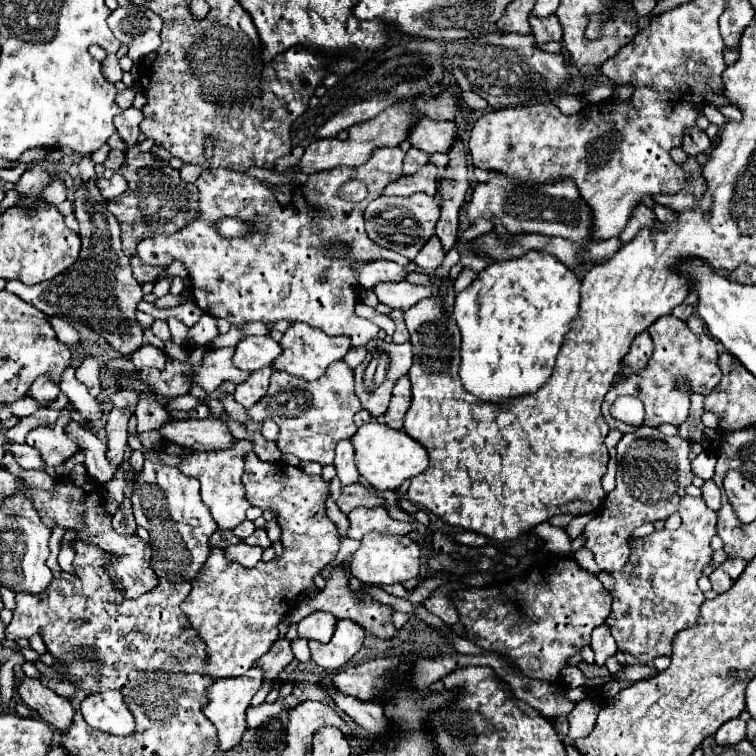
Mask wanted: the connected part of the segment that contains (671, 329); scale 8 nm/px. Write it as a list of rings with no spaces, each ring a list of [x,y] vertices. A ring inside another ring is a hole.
[[[661,316],[657,322],[649,326],[649,334],[653,338],[655,350],[653,356],[649,358],[647,366],[643,372],[629,372],[625,370],[625,390],[611,390],[605,396],[603,402],[603,416],[611,428],[621,430],[623,434],[635,432],[637,428],[631,424],[625,424],[621,420],[615,420],[611,416],[611,406],[621,394],[629,394],[639,398],[645,404],[645,426],[659,426],[659,424],[675,424],[681,426],[689,418],[689,394],[683,394],[675,388],[677,378],[685,378],[695,392],[711,392],[719,380],[721,380],[721,368],[717,364],[717,342],[709,334],[693,334],[687,324],[675,316]],[[617,392],[617,394],[613,394]]]

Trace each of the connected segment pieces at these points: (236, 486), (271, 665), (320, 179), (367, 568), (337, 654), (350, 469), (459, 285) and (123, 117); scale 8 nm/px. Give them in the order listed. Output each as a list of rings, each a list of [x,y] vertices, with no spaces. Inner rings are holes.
[[[237,440],[237,448],[217,450],[215,454],[193,452],[191,458],[187,458],[179,464],[181,472],[185,472],[187,476],[193,476],[201,482],[201,498],[209,506],[219,528],[235,528],[237,524],[241,524],[245,520],[247,508],[251,506],[243,494],[243,482],[241,482],[243,460],[249,452],[253,452],[253,442]]]
[[[277,638],[273,646],[269,648],[267,654],[263,654],[257,662],[257,666],[263,668],[265,672],[265,684],[271,684],[279,672],[293,660],[293,650],[291,650],[291,640],[287,638]]]
[[[377,148],[373,150],[371,158],[357,168],[349,168],[349,166],[337,166],[333,170],[325,170],[319,174],[311,174],[307,180],[307,196],[305,196],[305,186],[301,190],[301,186],[293,192],[293,202],[291,206],[283,208],[275,194],[257,178],[251,178],[245,172],[235,172],[235,170],[203,170],[203,174],[199,176],[199,180],[195,182],[195,186],[199,188],[199,208],[201,208],[201,216],[197,220],[193,220],[191,224],[187,224],[185,228],[181,228],[179,232],[175,232],[173,236],[163,236],[163,234],[153,234],[149,238],[143,238],[137,244],[137,256],[149,264],[149,266],[159,266],[163,270],[167,270],[173,262],[181,262],[187,270],[189,270],[189,280],[191,280],[191,294],[195,304],[217,318],[225,318],[229,320],[229,324],[243,324],[249,320],[261,320],[265,324],[273,324],[277,320],[289,320],[289,322],[305,322],[313,328],[323,330],[329,336],[349,336],[353,338],[353,346],[363,346],[367,344],[375,334],[379,334],[379,326],[355,316],[353,306],[357,302],[357,288],[359,282],[355,278],[355,272],[351,270],[351,262],[349,260],[341,260],[341,258],[329,258],[325,254],[325,248],[331,246],[333,242],[345,242],[351,246],[353,254],[351,260],[357,262],[365,262],[365,260],[373,260],[373,258],[385,258],[385,260],[393,260],[401,266],[407,266],[409,260],[401,254],[395,254],[393,250],[381,248],[379,244],[375,244],[365,228],[363,228],[363,212],[367,208],[367,204],[371,200],[375,200],[377,196],[381,196],[381,190],[385,188],[385,184],[397,180],[403,176],[403,162],[401,162],[401,148]],[[347,180],[361,180],[369,194],[363,202],[353,204],[347,200],[339,198],[339,188],[347,182]],[[223,217],[239,217],[247,223],[257,223],[257,234],[249,234],[243,238],[223,238],[215,228],[213,222]]]
[[[367,534],[361,540],[361,548],[351,556],[351,576],[359,578],[363,584],[399,584],[419,576],[421,570],[421,548],[407,536],[385,536]]]
[[[339,620],[333,638],[323,644],[317,640],[309,642],[311,660],[325,670],[343,668],[363,646],[365,630],[353,620]]]
[[[349,438],[341,440],[335,448],[335,468],[337,468],[337,478],[341,480],[341,486],[353,484],[359,478],[357,466],[355,466],[355,450]]]
[[[463,268],[463,270],[461,270],[461,274],[457,276],[457,280],[453,282],[453,286],[455,286],[455,292],[461,292],[461,290],[465,290],[473,278],[475,278],[473,270],[469,270],[469,268]]]
[[[127,108],[115,118],[115,128],[121,134],[121,138],[127,142],[127,146],[133,146],[139,136],[139,124],[143,120],[143,112],[137,108]]]

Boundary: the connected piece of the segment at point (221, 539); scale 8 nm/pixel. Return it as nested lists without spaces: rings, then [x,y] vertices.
[[[217,530],[217,534],[211,534],[209,542],[211,542],[211,546],[231,546],[231,544],[239,544],[243,540],[237,538],[233,534],[233,530]]]

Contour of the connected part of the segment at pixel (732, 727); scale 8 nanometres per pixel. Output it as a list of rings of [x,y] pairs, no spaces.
[[[735,718],[729,724],[719,726],[719,730],[715,732],[715,740],[719,746],[727,746],[727,744],[735,744],[735,742],[745,740],[745,720]]]

